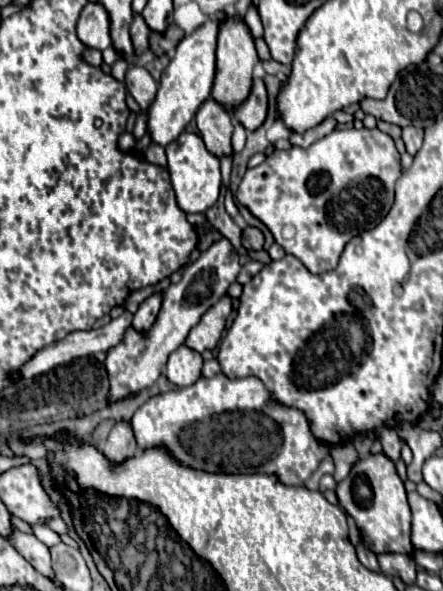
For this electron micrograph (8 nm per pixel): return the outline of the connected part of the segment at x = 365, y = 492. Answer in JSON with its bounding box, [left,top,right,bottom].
[336,454,412,554]

